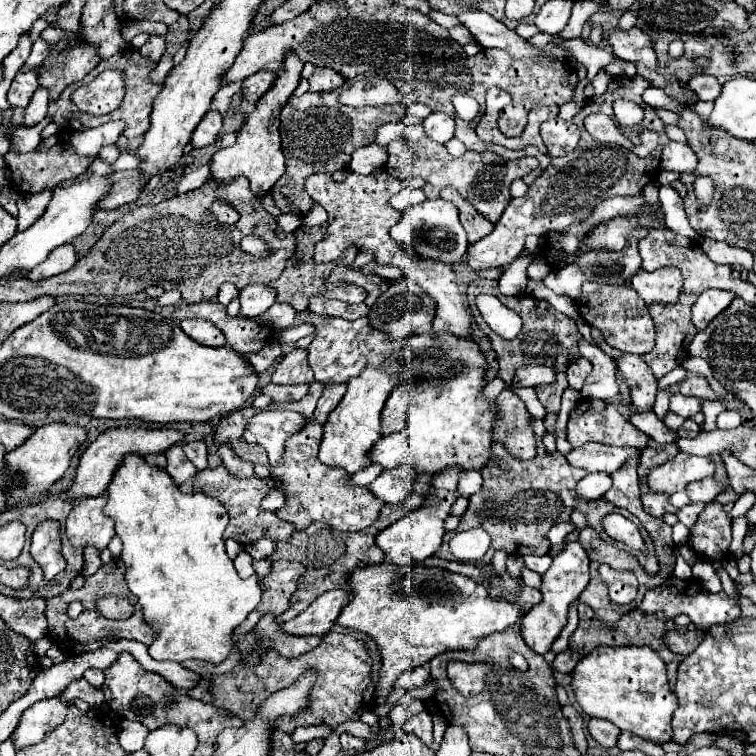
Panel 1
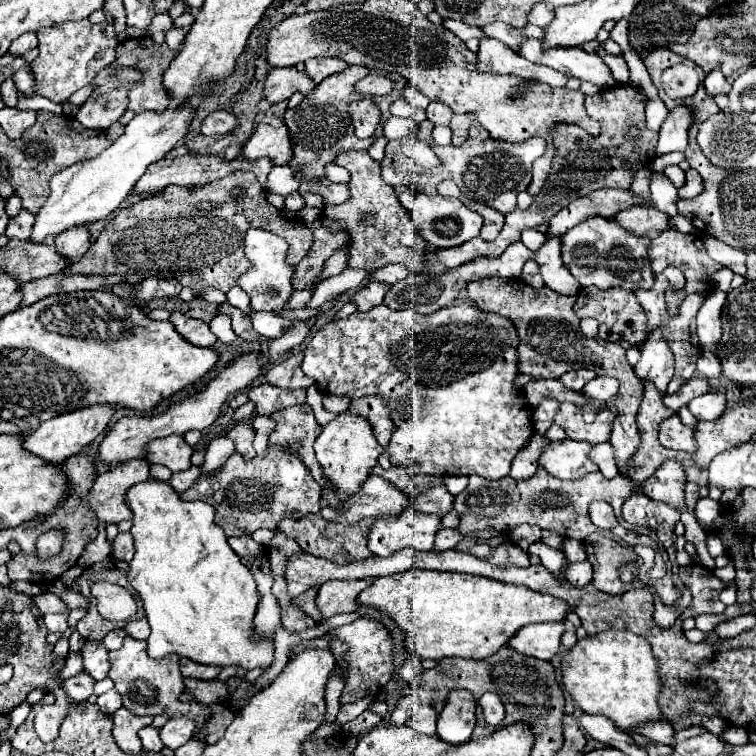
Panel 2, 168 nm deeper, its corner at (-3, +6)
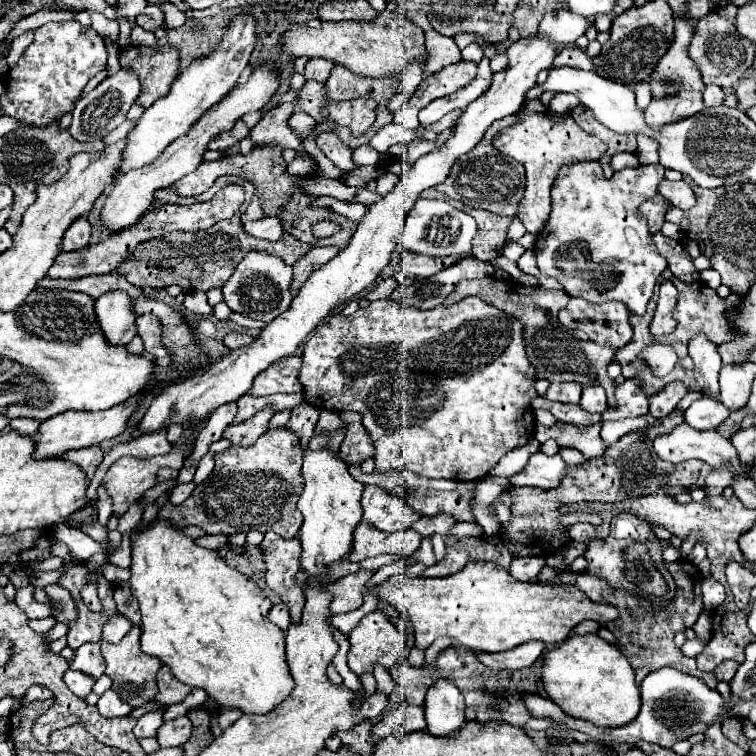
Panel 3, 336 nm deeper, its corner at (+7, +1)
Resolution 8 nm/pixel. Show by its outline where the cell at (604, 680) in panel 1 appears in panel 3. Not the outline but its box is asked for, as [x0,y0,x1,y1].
[541,635,641,727]

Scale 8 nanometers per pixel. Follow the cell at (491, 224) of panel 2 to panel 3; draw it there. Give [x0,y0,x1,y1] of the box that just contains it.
[469,209,513,261]

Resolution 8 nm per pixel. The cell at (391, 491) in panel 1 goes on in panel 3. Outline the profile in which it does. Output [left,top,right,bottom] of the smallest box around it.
[349,465,403,497]

